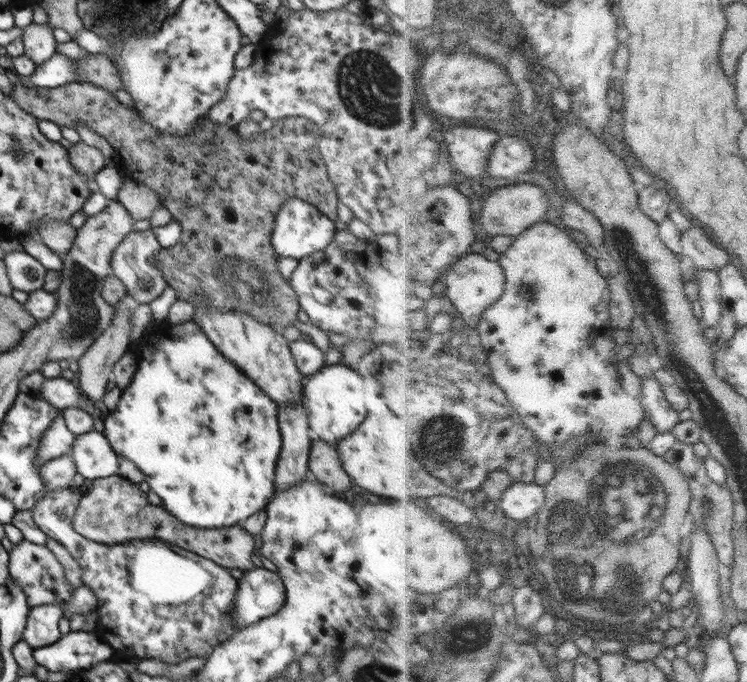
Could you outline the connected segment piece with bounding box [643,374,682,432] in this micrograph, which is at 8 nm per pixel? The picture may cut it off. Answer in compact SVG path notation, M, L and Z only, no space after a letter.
M656 374L654 377L644 378L643 382L643 401L647 408L647 418L658 428L659 432L674 430L682 422L682 416L667 399L662 383L657 379Z

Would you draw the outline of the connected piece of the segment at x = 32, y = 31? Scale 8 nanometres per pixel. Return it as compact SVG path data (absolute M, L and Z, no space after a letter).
M30 23L23 28L21 39L25 46L24 55L32 59L37 66L56 54L57 42L49 24Z

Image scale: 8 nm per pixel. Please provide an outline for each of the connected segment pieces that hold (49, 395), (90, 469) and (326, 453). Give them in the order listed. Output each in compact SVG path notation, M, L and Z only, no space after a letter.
M63 376L53 379L45 378L39 397L60 410L80 408L80 410L89 411L92 409L89 400L81 393L76 382L69 381Z
M102 432L75 435L71 448L78 474L88 480L108 478L118 473L119 457Z
M323 440L311 441L308 468L316 480L324 484L327 491L346 490L352 486L352 480L340 464L339 454Z

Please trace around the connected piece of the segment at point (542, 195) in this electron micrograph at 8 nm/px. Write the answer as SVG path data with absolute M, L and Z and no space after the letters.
M527 180L519 181L517 185L508 186L504 190L496 190L496 194L488 200L488 206L484 206L482 210L482 226L485 232L490 232L494 236L505 234L517 238L536 223L546 219L550 204L552 200L544 188Z

